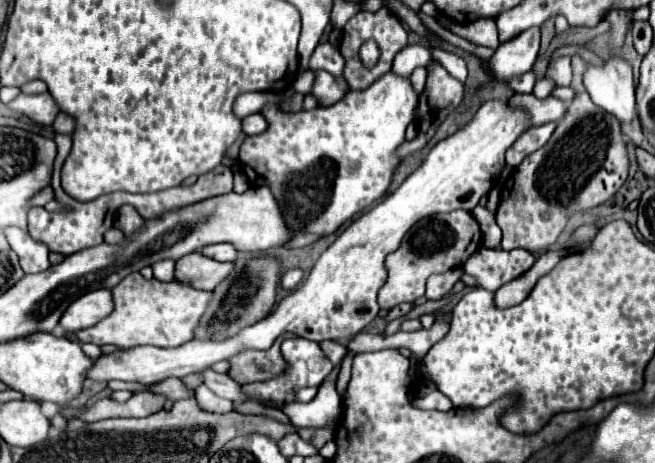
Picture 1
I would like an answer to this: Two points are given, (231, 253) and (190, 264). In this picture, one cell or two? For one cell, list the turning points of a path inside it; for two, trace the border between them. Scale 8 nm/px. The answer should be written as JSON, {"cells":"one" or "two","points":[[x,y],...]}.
{"cells":"two","points":[[200,251],[201,254],[206,255],[206,257],[210,257],[210,259],[215,259],[216,261],[234,262]]}

